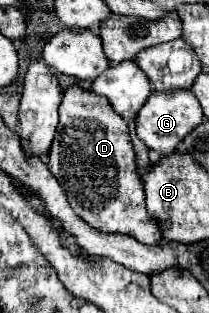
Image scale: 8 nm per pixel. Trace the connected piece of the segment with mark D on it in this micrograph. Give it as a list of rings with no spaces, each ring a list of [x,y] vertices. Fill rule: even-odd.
[[[80,82],[68,84],[58,112],[60,124],[50,148],[48,168],[66,192],[74,212],[102,232],[128,234],[142,244],[160,244],[162,234],[146,212],[144,184],[136,168],[136,156],[124,118],[114,112],[110,100]]]

